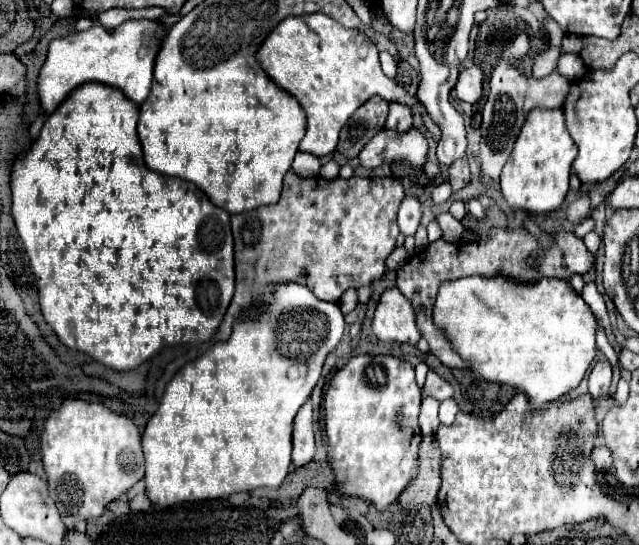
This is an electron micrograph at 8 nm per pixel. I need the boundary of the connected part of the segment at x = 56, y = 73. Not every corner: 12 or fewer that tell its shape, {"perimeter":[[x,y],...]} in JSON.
{"perimeter":[[159,21],[53,39],[37,79],[51,115],[89,81],[147,99]]}

